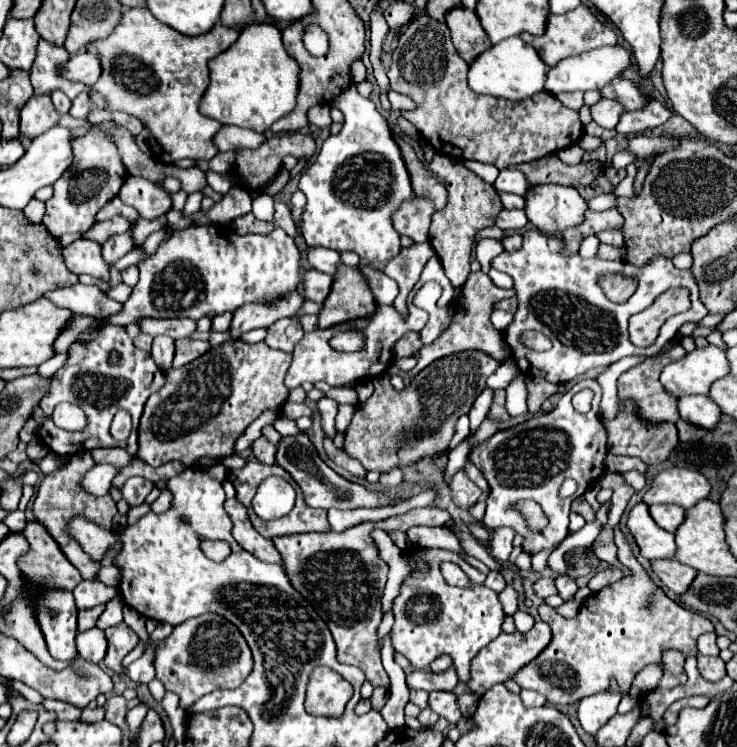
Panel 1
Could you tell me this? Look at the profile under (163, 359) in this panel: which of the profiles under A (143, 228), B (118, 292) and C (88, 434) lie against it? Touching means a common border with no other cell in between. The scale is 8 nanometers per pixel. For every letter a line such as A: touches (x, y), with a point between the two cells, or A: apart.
A: apart
B: apart
C: touches (155, 362)

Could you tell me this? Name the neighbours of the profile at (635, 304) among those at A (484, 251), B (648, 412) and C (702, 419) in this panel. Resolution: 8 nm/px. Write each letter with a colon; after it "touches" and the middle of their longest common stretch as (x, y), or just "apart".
A: touches (494, 257)
B: touches (653, 355)
C: apart

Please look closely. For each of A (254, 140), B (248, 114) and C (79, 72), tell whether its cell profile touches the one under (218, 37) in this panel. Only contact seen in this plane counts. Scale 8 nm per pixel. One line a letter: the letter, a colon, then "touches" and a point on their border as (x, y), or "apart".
A: touches (213, 137)
B: touches (209, 80)
C: touches (99, 63)

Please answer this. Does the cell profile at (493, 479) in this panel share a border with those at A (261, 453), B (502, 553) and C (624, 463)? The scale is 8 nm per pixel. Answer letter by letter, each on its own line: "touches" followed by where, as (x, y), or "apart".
A: apart
B: touches (505, 526)
C: touches (604, 462)

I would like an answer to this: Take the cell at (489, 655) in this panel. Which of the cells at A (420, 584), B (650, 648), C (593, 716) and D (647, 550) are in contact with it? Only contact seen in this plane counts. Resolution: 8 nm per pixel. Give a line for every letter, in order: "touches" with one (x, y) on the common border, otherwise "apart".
A: touches (476, 654)
B: touches (540, 651)
C: apart
D: apart

